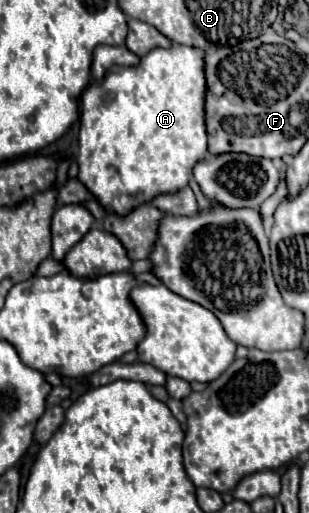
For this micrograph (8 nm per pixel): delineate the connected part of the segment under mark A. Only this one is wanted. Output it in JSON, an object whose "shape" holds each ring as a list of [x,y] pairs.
{"shape":[[[182,44],[170,48],[154,48],[140,58],[136,68],[112,68],[100,84],[90,84],[82,96],[80,116],[80,148],[78,148],[78,178],[100,200],[102,206],[114,212],[128,212],[138,204],[150,202],[162,192],[176,192],[188,186],[190,172],[196,160],[208,154],[206,132],[206,74],[204,50]]]}

